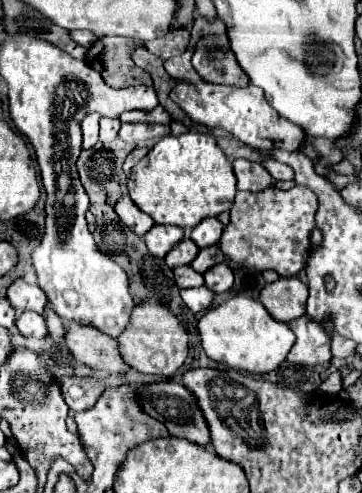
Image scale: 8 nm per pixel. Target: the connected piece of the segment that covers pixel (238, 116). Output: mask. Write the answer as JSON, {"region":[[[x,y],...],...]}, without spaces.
{"region":[[[196,18],[194,26],[192,26],[192,40],[188,44],[188,50],[180,56],[168,58],[164,62],[164,68],[170,76],[180,80],[180,86],[174,88],[170,92],[170,98],[194,120],[200,124],[206,124],[208,128],[222,128],[226,132],[230,132],[232,136],[236,136],[238,140],[260,148],[262,142],[268,142],[272,148],[284,148],[284,150],[298,150],[304,144],[304,130],[300,126],[296,126],[294,122],[288,122],[286,118],[282,118],[266,100],[264,100],[264,92],[258,86],[248,84],[246,88],[228,88],[228,86],[220,86],[220,84],[212,84],[212,82],[204,82],[200,78],[200,74],[196,74],[194,66],[190,64],[192,54],[194,54],[194,46],[196,42],[206,36],[206,34],[216,34],[216,32],[224,32],[224,22],[214,20],[208,22],[206,18]]]}

